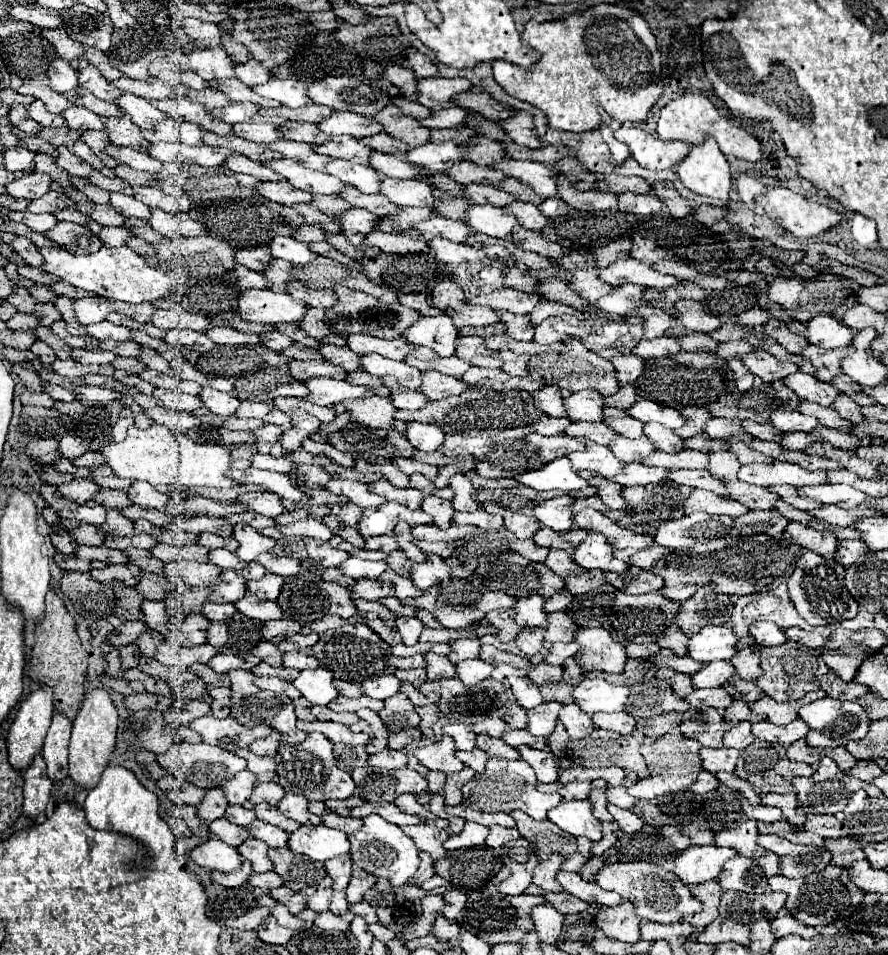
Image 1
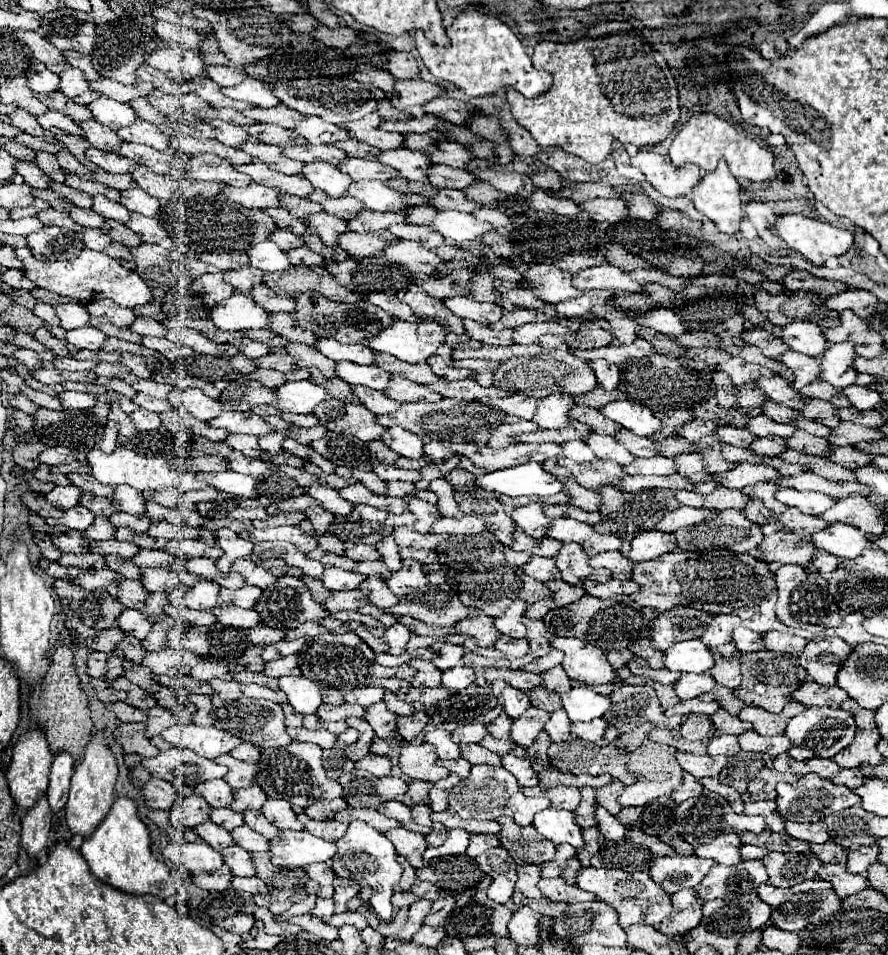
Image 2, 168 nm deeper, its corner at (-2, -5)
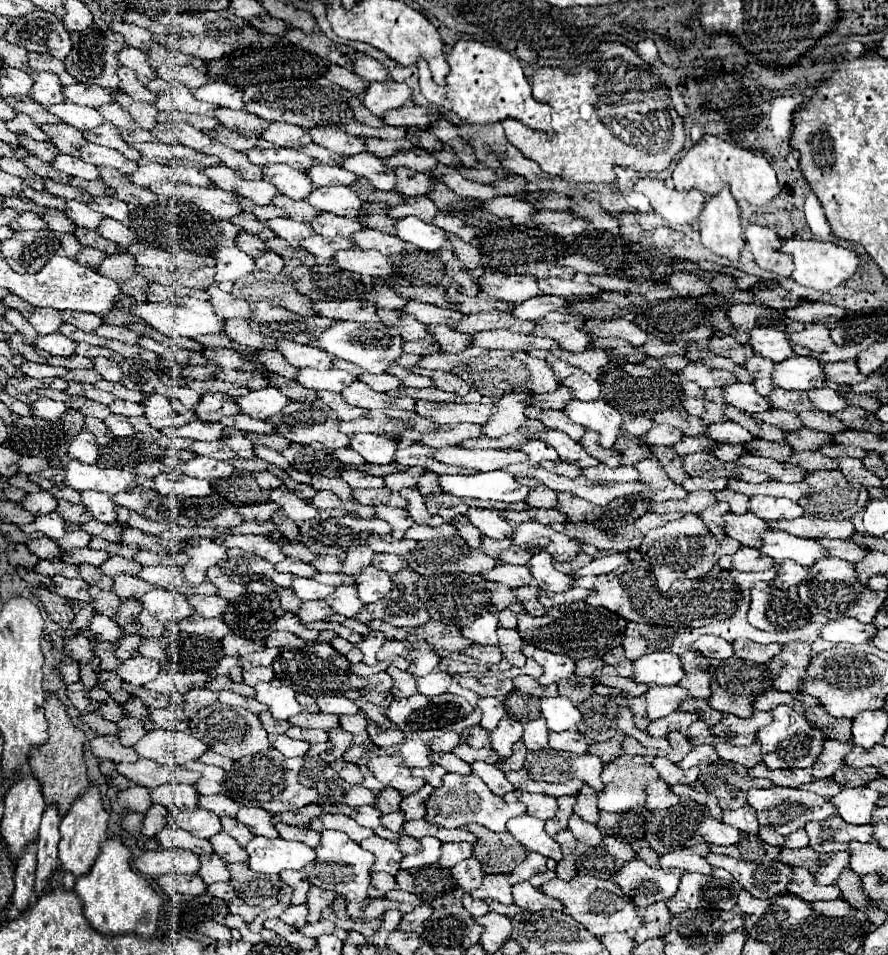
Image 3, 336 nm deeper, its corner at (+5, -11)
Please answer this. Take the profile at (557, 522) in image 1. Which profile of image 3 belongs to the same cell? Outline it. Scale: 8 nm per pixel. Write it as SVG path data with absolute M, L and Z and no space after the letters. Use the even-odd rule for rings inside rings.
M468 508L466 518L480 528L484 536L490 538L512 538L512 524L502 516L500 510L480 510L480 508Z

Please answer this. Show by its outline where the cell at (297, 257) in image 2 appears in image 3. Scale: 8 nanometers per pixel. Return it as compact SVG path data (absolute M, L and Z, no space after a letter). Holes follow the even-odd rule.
M266 252L262 254L260 258L256 258L256 266L264 272L272 272L272 274L278 274L284 270L284 258L280 254L274 254L274 252Z

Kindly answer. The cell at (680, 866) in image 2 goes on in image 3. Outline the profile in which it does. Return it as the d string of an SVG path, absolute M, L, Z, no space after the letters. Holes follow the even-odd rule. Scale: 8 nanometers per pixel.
M636 858L626 862L620 872L616 872L614 882L618 882L618 886L632 896L640 908L648 908L654 902L672 898L680 886L680 878L682 870L652 868Z

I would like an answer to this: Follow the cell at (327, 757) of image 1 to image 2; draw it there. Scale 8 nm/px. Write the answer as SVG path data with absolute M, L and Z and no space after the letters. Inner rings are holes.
M291 742L289 746L261 750L261 760L257 762L257 768L259 770L257 770L255 782L261 786L267 798L285 798L293 806L307 808L315 800L339 798L343 790L337 778L341 776L341 772L353 770L353 762L345 758L341 748L321 750L319 746L313 746L313 744Z

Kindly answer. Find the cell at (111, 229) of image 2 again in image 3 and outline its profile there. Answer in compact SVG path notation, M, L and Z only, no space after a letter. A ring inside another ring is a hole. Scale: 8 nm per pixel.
M76 228L74 230L74 236L78 238L78 242L82 246L94 246L106 254L116 254L118 252L118 244L102 238L96 230L88 230L88 228Z

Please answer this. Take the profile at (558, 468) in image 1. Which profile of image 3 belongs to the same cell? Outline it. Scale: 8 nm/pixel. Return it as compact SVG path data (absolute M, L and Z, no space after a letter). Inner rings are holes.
M508 470L482 472L474 476L440 476L440 486L460 498L482 498L500 502L520 502L526 500L530 488L520 484Z

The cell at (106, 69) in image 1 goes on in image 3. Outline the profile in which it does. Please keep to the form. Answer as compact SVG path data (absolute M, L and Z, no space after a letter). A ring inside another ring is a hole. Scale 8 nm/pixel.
M30 52L30 68L36 70L36 72L46 70L46 72L54 72L54 74L58 74L64 86L76 82L76 78L70 76L68 70L64 68L64 62L58 60L58 58L54 58L52 54L36 54L36 52Z

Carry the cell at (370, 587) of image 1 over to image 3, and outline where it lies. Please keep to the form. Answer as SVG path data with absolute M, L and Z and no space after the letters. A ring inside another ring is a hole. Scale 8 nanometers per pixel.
M312 600L312 602L304 602L298 610L298 618L302 618L302 622L316 622L316 620L326 620L328 616L332 616L332 608L324 602L324 600Z

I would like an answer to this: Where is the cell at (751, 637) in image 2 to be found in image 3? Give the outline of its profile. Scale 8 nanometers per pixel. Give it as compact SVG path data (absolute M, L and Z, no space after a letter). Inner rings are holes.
M712 634L700 636L694 642L694 650L698 650L704 656L710 656L710 658L730 658L730 656L734 656L732 644L726 642L724 638L720 638L720 636L712 636Z

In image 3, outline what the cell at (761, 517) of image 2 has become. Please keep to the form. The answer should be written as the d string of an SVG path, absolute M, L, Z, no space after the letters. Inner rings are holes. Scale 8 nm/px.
M718 502L714 508L706 508L706 512L702 512L700 516L706 520L708 528L712 528L712 532L714 532L714 534L728 536L728 534L722 530L722 526L724 526L724 514L728 514L728 512L730 512L728 504Z

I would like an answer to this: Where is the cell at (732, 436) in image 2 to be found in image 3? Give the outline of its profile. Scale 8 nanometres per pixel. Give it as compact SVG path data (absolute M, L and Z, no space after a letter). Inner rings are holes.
M684 436L684 438L674 446L674 450L676 450L680 456L686 456L686 454L710 450L710 448L714 448L714 446L718 446L718 442L712 440L712 438L708 438L708 436L692 436L692 438Z

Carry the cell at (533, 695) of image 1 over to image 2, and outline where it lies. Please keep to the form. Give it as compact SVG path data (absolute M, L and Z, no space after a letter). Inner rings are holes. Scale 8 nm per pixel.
M507 686L501 692L501 706L509 718L519 718L531 704L529 704L529 698L525 692Z

